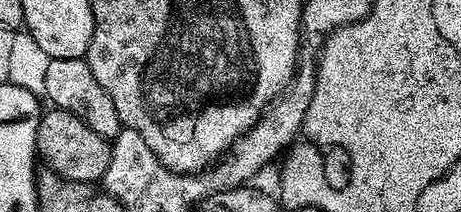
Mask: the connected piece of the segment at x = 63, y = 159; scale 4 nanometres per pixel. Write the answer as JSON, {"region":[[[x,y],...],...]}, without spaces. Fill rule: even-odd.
{"region":[[[49,109],[42,114],[37,130],[37,153],[42,160],[46,159],[48,170],[56,171],[64,179],[73,183],[96,184],[104,180],[107,165],[111,161],[110,140],[99,137],[95,129],[88,127],[79,117],[66,111]]]}

